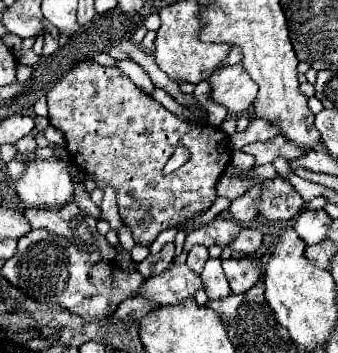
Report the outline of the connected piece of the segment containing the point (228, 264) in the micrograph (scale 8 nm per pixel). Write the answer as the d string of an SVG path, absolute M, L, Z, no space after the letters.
M228 258L222 260L222 266L234 294L248 292L260 278L258 264L250 258Z

